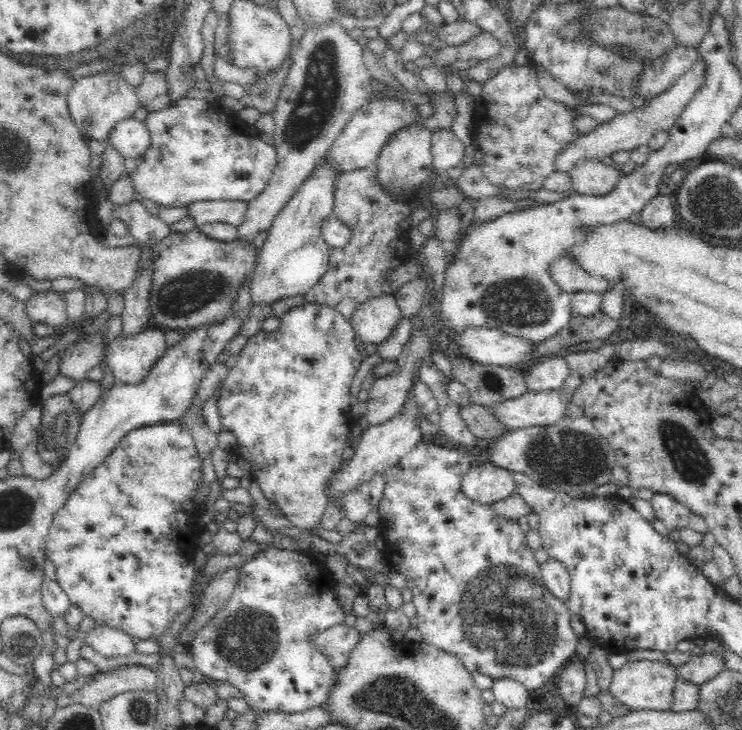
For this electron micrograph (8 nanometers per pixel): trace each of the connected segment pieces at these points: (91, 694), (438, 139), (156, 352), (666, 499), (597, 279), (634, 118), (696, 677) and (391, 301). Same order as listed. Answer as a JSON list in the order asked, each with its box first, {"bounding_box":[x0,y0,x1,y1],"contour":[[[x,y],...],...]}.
[{"bounding_box":[58,666,157,708],"contour":[[[126,666],[122,670],[111,669],[96,678],[92,684],[82,686],[72,696],[60,696],[58,705],[82,703],[87,707],[98,708],[104,701],[130,690],[147,690],[157,692],[157,673],[148,666]]]},{"bounding_box":[431,129,464,174],"contour":[[[436,129],[431,138],[435,174],[446,172],[462,163],[464,144],[450,129]]]},{"bounding_box":[107,329,166,385],"contour":[[[145,329],[124,339],[116,338],[107,352],[108,365],[114,371],[117,383],[140,385],[166,350],[165,330]]]},{"bounding_box":[648,491,690,535],"contour":[[[656,491],[648,502],[652,505],[654,517],[673,535],[688,526],[690,510],[677,502],[670,494]]]},{"bounding_box":[550,253,610,294],"contour":[[[570,253],[554,260],[550,275],[566,294],[582,291],[602,294],[610,286],[606,277],[586,272],[586,269],[582,268],[582,263],[574,259]]]},{"bounding_box":[554,57,705,173],"contour":[[[698,57],[698,62],[690,72],[680,76],[678,80],[666,92],[650,99],[648,105],[642,108],[636,108],[630,113],[618,113],[612,119],[598,123],[594,130],[587,133],[578,133],[571,141],[566,143],[554,157],[555,172],[570,173],[573,167],[583,160],[600,160],[609,161],[610,157],[620,150],[632,150],[638,146],[646,145],[654,134],[661,130],[669,130],[674,121],[681,115],[683,108],[690,102],[694,92],[701,87],[704,80],[705,66]]]},{"bounding_box":[675,654,725,684],"contour":[[[699,654],[684,665],[675,666],[677,680],[690,684],[704,684],[725,668],[725,662],[718,656]]]},{"bounding_box":[349,293,403,344],"contour":[[[393,293],[373,296],[356,307],[349,318],[364,344],[380,344],[388,338],[403,315]]]}]

